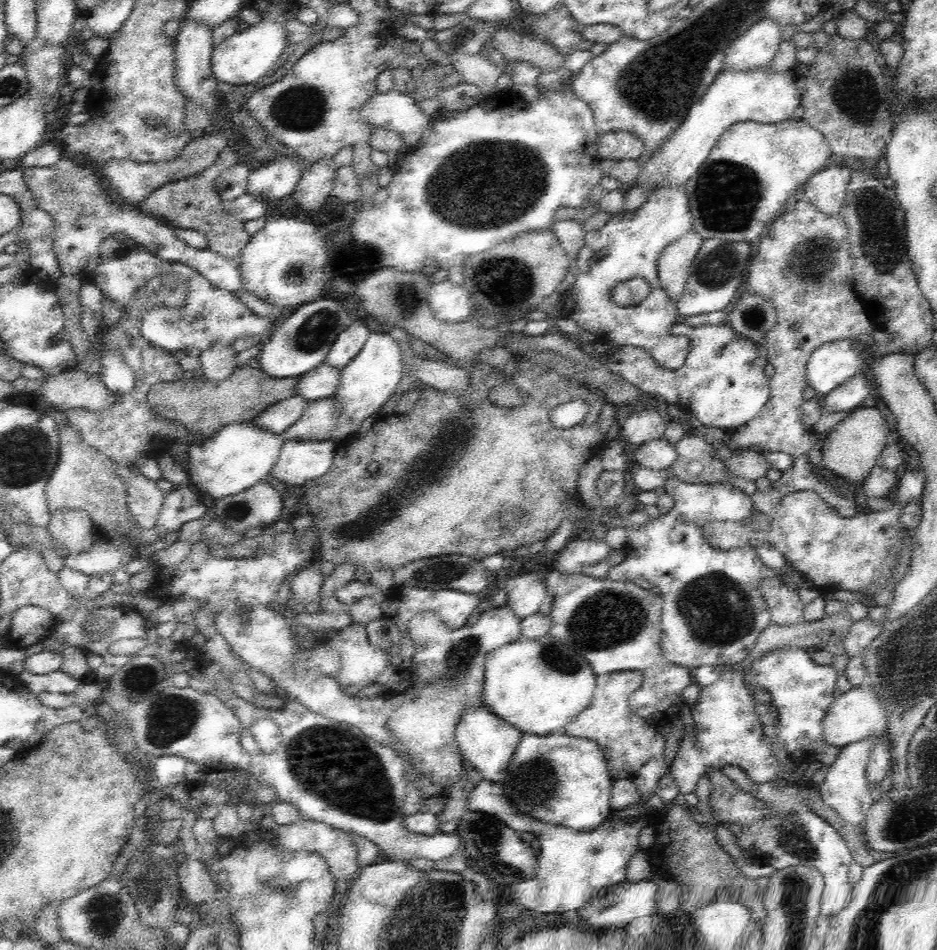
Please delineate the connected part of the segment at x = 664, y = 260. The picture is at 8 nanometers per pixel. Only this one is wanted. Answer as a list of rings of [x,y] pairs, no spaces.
[[[696,229],[668,243],[657,260],[660,287],[666,290],[673,302],[678,302],[689,277],[689,268],[698,254],[704,239]]]

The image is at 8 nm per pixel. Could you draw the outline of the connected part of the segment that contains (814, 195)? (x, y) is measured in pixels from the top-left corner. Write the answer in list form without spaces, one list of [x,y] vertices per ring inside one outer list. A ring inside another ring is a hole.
[[[841,162],[817,172],[806,182],[806,200],[822,214],[836,216],[844,206],[852,169]]]

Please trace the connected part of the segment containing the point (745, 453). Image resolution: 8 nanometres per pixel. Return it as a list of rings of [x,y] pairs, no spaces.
[[[754,448],[744,450],[733,450],[731,456],[723,460],[725,472],[742,478],[756,481],[762,476],[766,476],[768,461],[766,453]]]

